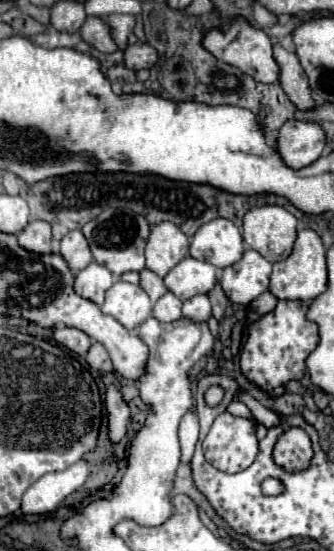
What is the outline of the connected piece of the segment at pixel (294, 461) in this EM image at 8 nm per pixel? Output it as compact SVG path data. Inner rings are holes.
M299 427L285 431L273 449L273 457L287 471L307 469L313 457L313 449L311 449L311 441L307 433Z

